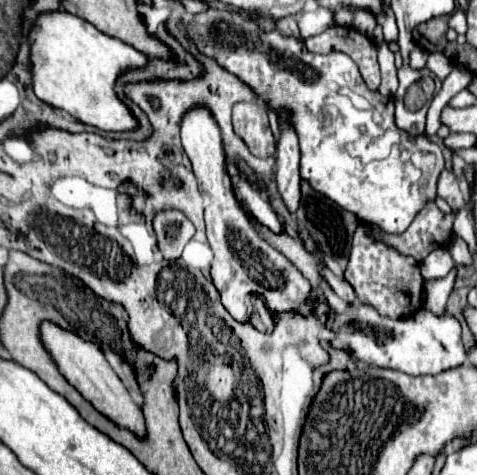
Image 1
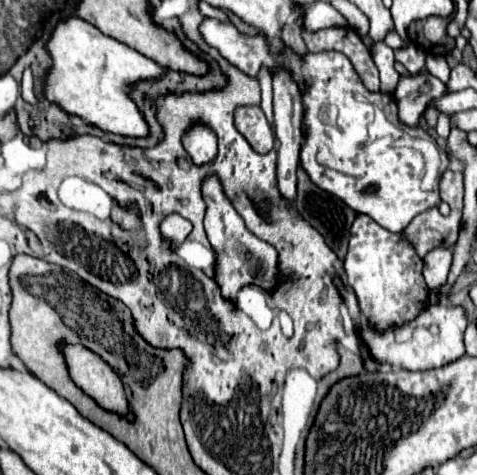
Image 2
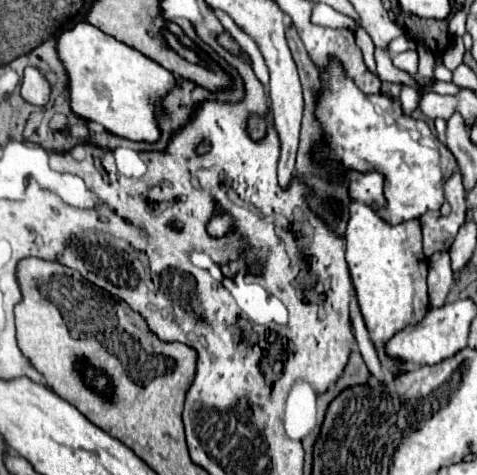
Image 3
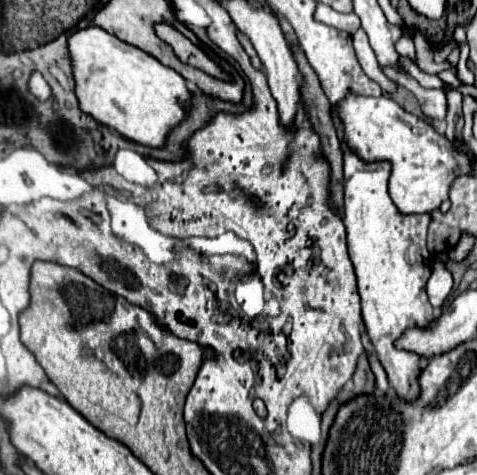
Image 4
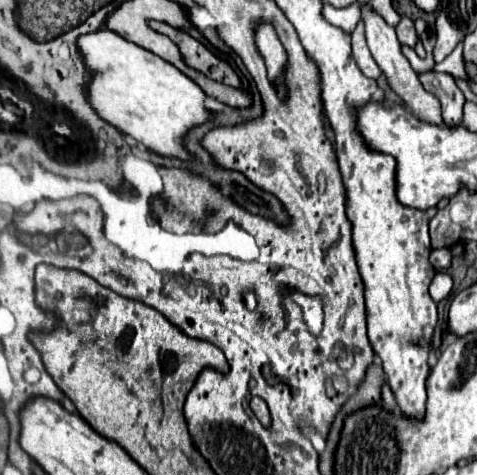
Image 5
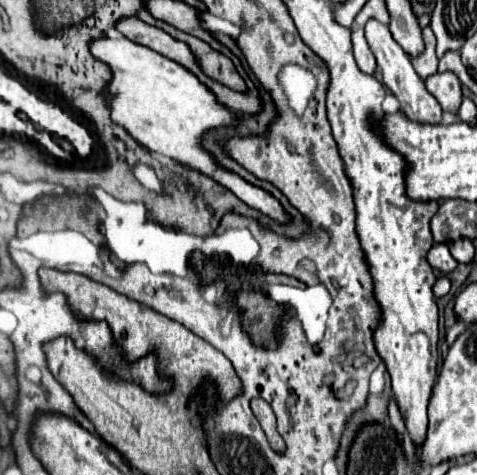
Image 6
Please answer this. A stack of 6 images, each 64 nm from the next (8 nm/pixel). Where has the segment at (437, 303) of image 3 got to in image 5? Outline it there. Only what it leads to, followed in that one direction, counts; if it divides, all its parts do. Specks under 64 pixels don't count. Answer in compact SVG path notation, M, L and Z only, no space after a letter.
M438 272L434 276L432 284L430 284L430 296L432 296L432 300L434 302L444 300L450 294L450 290L452 290L452 278L448 274L444 274L444 272Z

